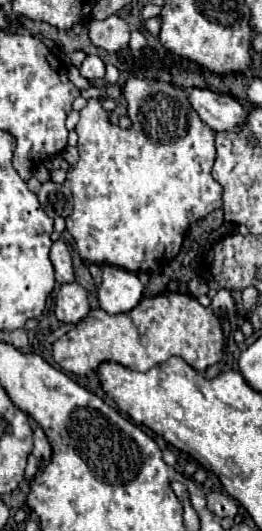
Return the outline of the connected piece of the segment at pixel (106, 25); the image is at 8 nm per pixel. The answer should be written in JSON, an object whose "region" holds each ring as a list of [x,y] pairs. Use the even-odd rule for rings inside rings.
{"region":[[[108,16],[106,20],[92,20],[88,36],[94,46],[104,48],[108,52],[118,52],[128,46],[130,28],[118,16]]]}

